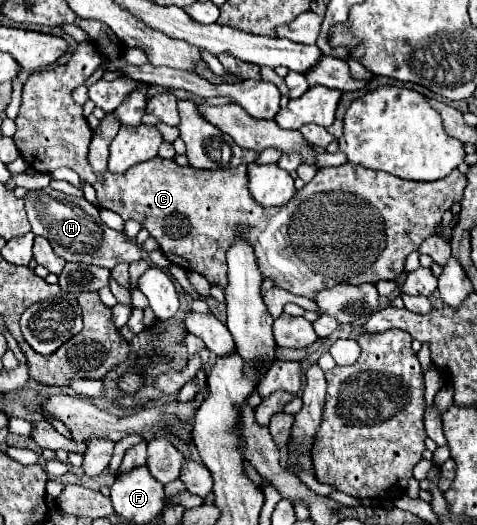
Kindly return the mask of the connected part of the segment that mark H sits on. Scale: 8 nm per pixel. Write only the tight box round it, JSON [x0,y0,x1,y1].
[23,186,143,270]

